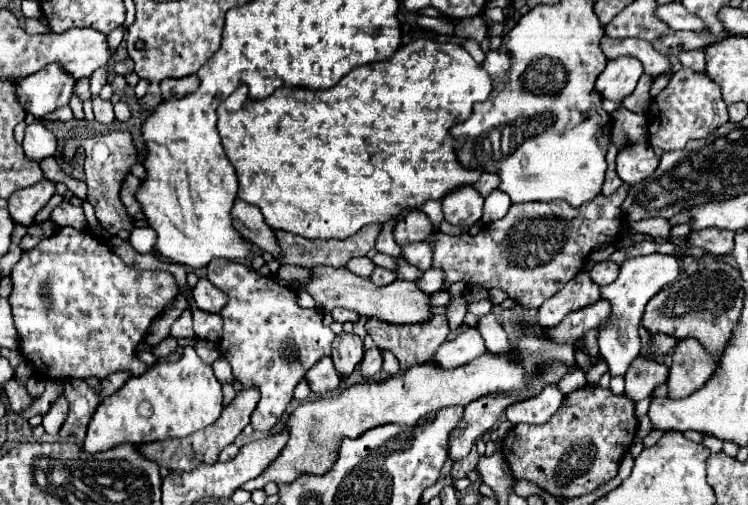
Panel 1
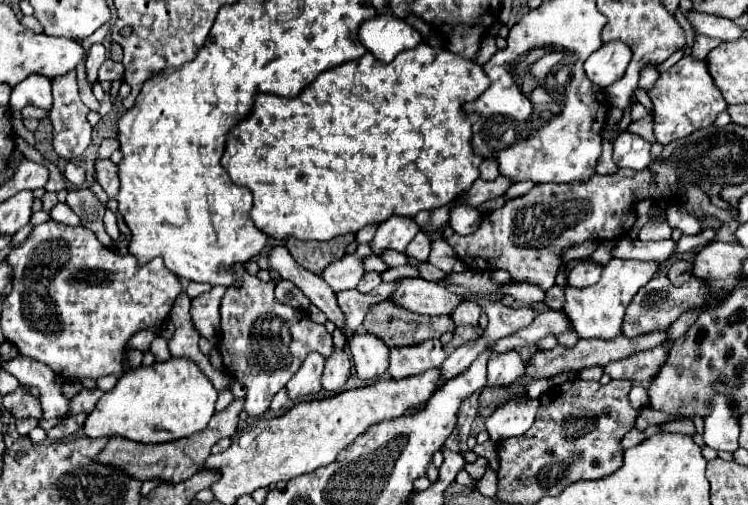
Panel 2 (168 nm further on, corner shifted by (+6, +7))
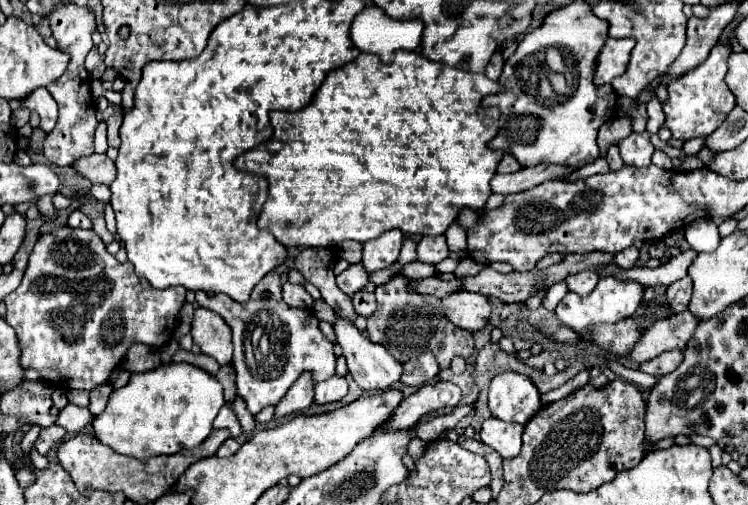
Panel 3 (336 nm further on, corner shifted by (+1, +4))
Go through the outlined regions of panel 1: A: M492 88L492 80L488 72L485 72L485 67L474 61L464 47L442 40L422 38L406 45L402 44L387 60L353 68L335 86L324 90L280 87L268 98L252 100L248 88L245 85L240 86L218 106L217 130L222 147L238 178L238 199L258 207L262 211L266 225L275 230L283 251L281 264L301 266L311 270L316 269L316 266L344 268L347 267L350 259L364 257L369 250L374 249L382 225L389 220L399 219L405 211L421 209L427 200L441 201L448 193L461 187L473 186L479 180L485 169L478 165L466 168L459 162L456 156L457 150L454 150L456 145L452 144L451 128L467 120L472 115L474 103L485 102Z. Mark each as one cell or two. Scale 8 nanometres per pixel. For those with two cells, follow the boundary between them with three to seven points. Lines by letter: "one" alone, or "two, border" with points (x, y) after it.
A: two, border (381, 225), (368, 223), (342, 239), (310, 239), (287, 230), (275, 231)

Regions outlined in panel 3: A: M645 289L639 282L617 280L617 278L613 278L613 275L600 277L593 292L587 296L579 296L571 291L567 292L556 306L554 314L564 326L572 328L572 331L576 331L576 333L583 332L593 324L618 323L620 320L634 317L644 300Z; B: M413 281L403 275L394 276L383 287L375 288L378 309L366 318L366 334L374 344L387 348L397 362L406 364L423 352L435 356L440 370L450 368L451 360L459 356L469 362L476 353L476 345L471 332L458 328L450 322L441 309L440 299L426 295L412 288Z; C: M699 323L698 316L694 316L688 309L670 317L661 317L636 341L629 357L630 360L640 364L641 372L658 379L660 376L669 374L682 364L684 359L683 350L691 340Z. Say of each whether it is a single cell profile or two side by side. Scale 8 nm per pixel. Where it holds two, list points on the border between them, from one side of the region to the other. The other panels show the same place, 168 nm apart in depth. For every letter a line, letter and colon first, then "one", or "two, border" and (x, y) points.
A: one
B: one
C: two, border (682, 351), (680, 349), (668, 349), (640, 364)

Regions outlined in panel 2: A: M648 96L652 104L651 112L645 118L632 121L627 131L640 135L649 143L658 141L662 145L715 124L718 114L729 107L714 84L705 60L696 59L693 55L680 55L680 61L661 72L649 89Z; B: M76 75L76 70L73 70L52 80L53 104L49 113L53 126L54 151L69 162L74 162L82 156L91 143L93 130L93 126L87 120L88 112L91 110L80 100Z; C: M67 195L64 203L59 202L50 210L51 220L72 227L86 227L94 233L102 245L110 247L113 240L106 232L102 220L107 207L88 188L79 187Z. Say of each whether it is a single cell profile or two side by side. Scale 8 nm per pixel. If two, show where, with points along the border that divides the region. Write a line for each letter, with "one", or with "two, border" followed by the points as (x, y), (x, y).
A: two, border (650, 113), (653, 119), (652, 132), (656, 140)
B: one
C: two, border (65, 201), (77, 216), (81, 225)

